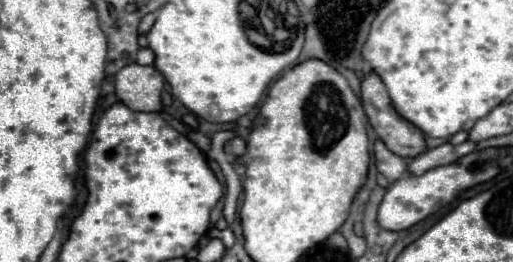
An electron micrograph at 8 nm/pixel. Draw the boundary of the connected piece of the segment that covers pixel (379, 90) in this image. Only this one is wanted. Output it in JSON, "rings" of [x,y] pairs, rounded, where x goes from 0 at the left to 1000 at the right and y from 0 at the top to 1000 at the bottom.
{"rings":[[[719,275],[704,298],[704,382],[708,382],[708,420],[723,466],[723,481],[731,489],[731,504],[739,511],[739,527],[750,542],[750,557],[786,595],[786,603],[809,603],[813,588],[821,588],[828,573],[828,534],[821,496],[813,496],[813,481],[805,481],[797,458],[782,450],[770,420],[766,397],[758,382],[758,359],[750,344],[750,321],[743,313],[743,298],[731,275]]]}

